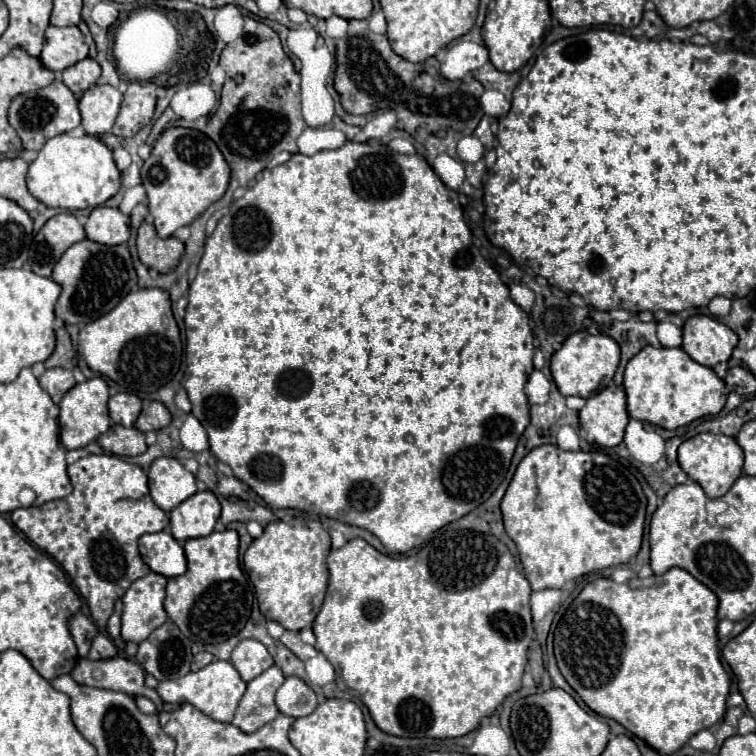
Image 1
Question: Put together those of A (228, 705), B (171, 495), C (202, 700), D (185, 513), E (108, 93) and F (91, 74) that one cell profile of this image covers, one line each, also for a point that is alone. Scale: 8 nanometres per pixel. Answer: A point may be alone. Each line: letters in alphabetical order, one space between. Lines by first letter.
A C
B
D
E
F

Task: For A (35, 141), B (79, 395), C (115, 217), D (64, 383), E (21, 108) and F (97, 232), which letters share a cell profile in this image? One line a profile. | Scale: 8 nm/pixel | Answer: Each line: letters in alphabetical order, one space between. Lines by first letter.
A E
B
C F
D

